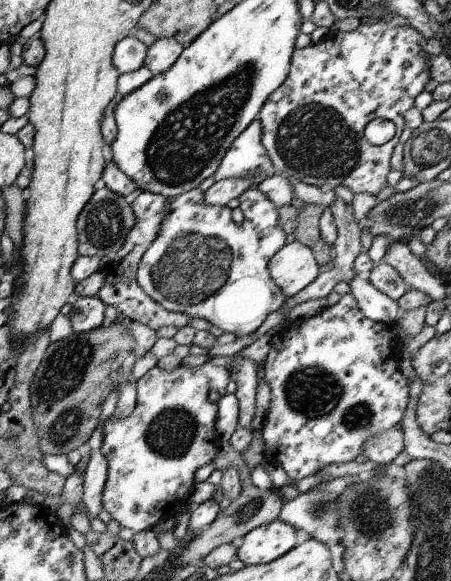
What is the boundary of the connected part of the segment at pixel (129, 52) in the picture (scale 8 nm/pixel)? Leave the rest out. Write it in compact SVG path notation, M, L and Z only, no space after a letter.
M132 35L120 39L113 48L111 62L119 75L126 74L144 65L147 46Z

